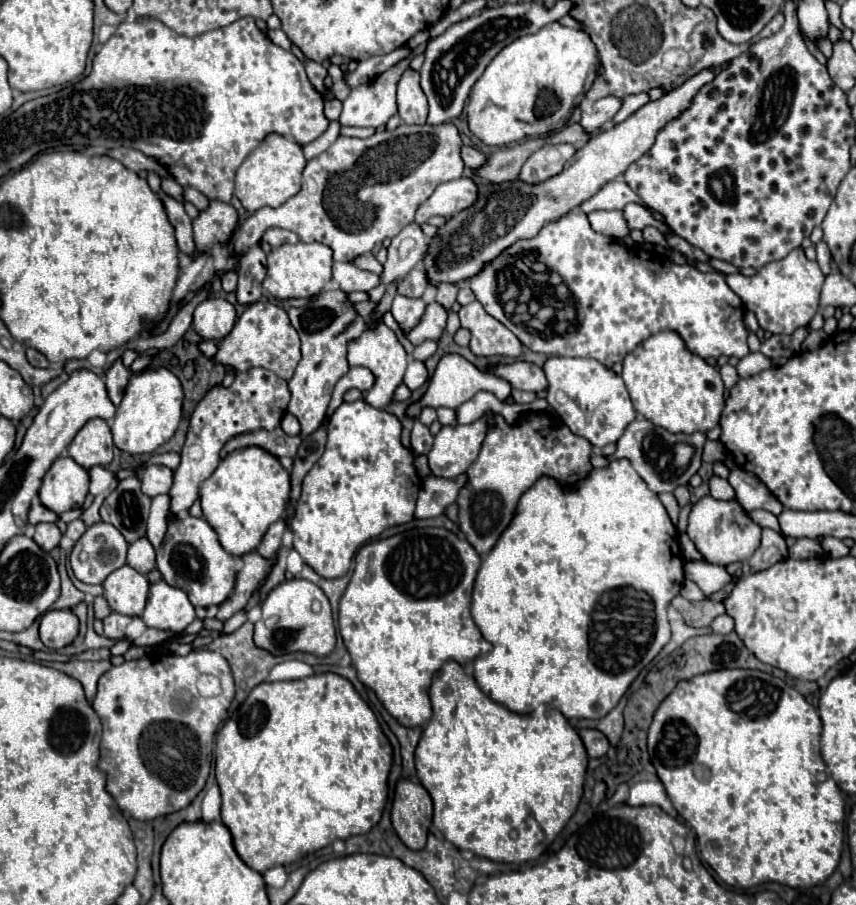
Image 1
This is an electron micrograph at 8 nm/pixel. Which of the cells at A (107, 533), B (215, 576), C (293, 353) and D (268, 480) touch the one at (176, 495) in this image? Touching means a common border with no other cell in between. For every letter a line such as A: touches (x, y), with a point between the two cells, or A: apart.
A: apart
B: touches (178, 517)
C: touches (265, 369)
D: touches (207, 479)

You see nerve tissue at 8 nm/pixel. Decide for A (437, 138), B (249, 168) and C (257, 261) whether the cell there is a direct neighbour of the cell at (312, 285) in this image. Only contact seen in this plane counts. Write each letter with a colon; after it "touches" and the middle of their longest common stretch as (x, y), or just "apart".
A: touches (321, 243)
B: apart
C: touches (266, 274)

